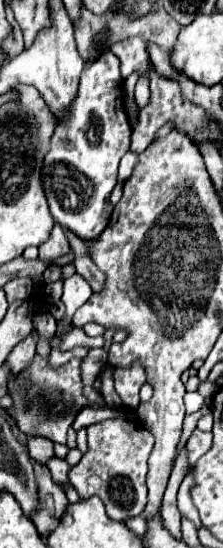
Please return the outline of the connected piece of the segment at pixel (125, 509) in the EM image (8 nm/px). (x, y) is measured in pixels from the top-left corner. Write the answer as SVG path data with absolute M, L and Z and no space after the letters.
M116 418L116 420L98 422L88 428L88 452L82 456L80 464L70 470L70 482L82 500L90 496L102 498L106 506L106 514L112 520L124 524L128 518L142 514L146 506L146 472L148 472L148 456L152 448L154 448L154 436L146 428L140 428L140 424L136 424L134 420Z

